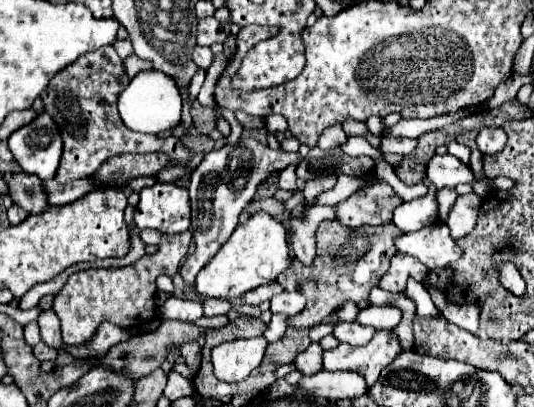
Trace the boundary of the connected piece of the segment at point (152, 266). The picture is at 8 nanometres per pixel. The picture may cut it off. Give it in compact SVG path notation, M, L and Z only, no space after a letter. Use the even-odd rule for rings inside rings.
M151 229L140 231L140 236L146 244L158 246L158 252L146 254L138 262L126 268L96 268L96 270L74 272L64 284L64 288L54 296L52 310L60 318L62 340L66 344L82 344L90 340L98 324L104 320L114 322L116 326L122 326L122 328L130 328L134 324L138 328L140 324L156 316L156 302L154 302L156 278L160 274L166 274L172 278L178 272L180 262L188 254L192 236L190 232L162 234Z

